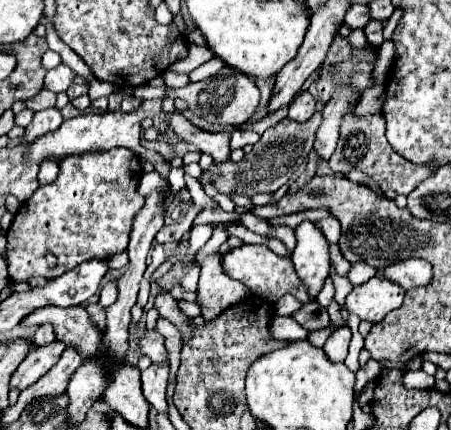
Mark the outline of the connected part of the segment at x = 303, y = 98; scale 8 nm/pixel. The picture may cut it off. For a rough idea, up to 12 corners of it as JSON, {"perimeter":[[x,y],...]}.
{"perimeter":[[301,93],[289,105],[289,119],[303,123],[315,113],[311,93]]}

